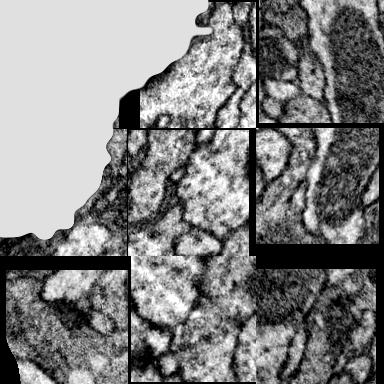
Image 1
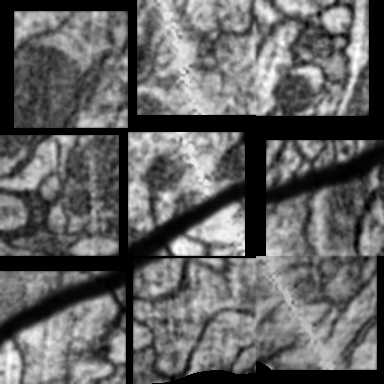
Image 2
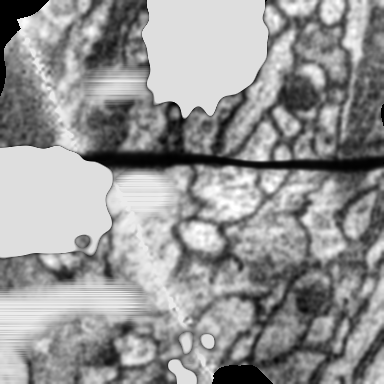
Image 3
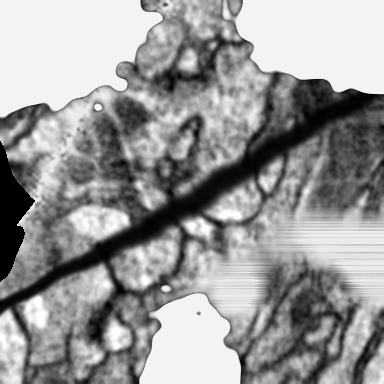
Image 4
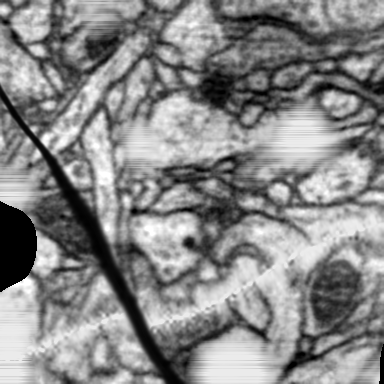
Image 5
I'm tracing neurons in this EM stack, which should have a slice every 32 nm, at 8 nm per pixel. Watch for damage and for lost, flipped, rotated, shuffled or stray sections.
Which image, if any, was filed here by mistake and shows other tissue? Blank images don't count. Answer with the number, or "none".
5

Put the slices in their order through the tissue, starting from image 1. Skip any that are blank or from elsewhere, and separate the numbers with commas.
1, 4, 2, 3

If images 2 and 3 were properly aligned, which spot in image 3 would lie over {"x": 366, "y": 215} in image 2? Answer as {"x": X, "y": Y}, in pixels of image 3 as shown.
{"x": 358, "y": 205}

